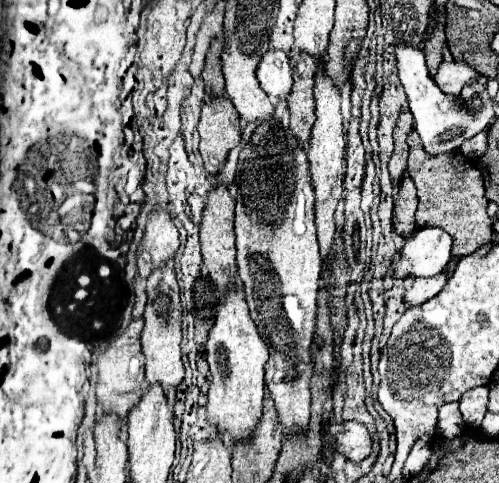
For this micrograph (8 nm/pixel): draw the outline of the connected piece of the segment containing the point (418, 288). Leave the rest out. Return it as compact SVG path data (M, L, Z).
M440 272L436 276L430 276L430 278L416 278L414 286L410 290L406 290L404 294L404 302L410 302L412 306L418 306L418 304L424 304L426 300L434 298L448 282L448 274L446 272Z

